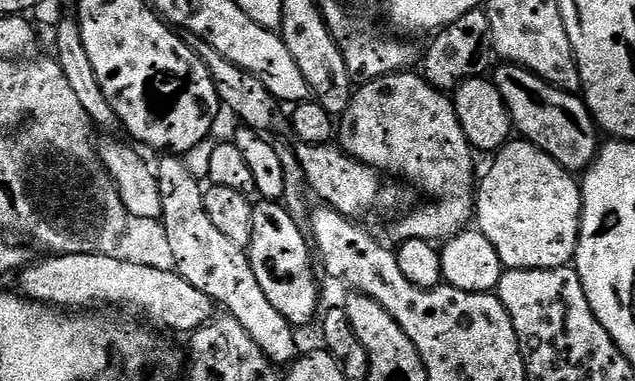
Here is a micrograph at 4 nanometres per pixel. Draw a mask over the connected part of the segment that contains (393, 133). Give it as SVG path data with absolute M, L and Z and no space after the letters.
M412 74L384 75L381 79L370 79L357 86L350 105L339 120L338 143L346 154L353 155L358 162L381 173L389 171L392 174L389 176L399 177L401 180L409 179L404 181L413 188L421 187L430 198L436 199L425 207L417 206L403 217L397 218L400 219L396 223L397 240L447 241L465 230L474 219L474 179L472 183L474 149L468 143L466 133L462 133L462 125L456 116L455 102L445 92L430 86L423 74Z

